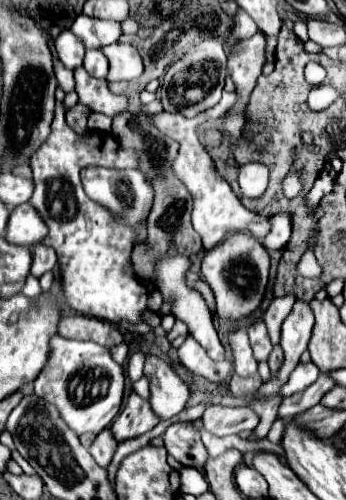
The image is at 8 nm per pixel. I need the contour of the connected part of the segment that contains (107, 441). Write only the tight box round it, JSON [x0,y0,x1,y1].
[89,429,117,467]

